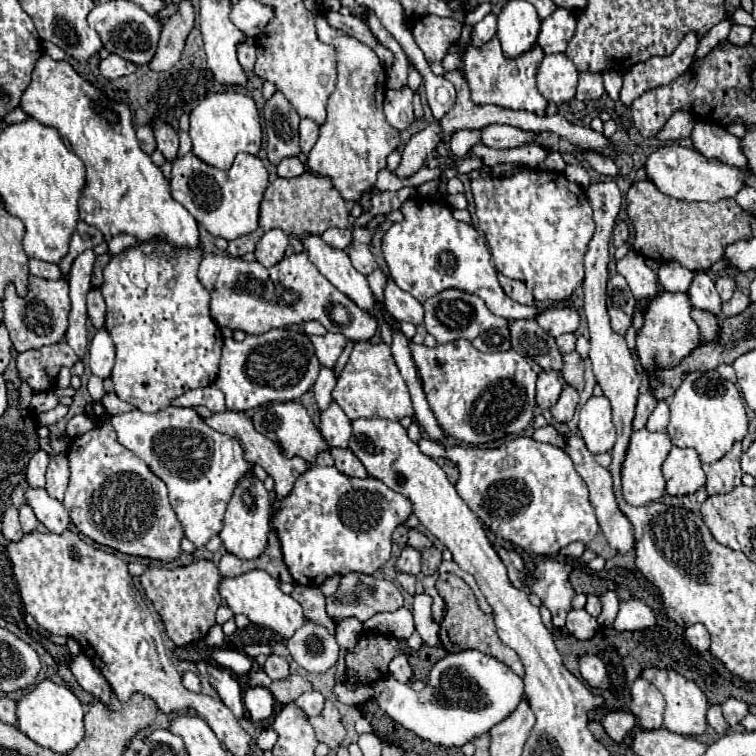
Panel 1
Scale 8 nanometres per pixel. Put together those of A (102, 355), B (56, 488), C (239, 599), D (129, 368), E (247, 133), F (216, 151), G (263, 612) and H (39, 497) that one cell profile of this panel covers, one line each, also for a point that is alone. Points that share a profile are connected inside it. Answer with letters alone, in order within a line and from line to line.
A
B
C G
D
E F
H

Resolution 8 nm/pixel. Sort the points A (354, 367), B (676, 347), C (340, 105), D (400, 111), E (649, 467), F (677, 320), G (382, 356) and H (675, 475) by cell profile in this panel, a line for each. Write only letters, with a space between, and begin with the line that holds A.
A G
B F
C
D
E
H

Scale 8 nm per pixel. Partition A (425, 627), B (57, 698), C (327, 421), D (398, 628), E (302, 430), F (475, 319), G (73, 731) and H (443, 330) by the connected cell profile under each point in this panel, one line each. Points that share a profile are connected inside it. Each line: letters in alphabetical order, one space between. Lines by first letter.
A
B G
C
D
E
F H

